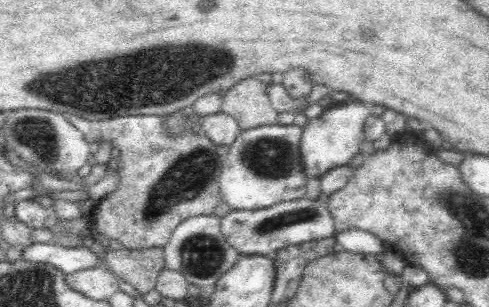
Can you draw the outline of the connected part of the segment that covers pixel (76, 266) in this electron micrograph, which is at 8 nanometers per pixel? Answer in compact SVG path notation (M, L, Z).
M53 242L46 243L32 243L28 248L22 251L21 258L24 260L29 260L30 262L35 262L40 264L40 262L45 262L46 264L51 264L56 266L58 270L62 271L64 275L71 274L75 271L87 270L88 268L105 267L105 255L100 261L93 251L90 251L90 246L82 245L81 247L62 247L56 245Z

